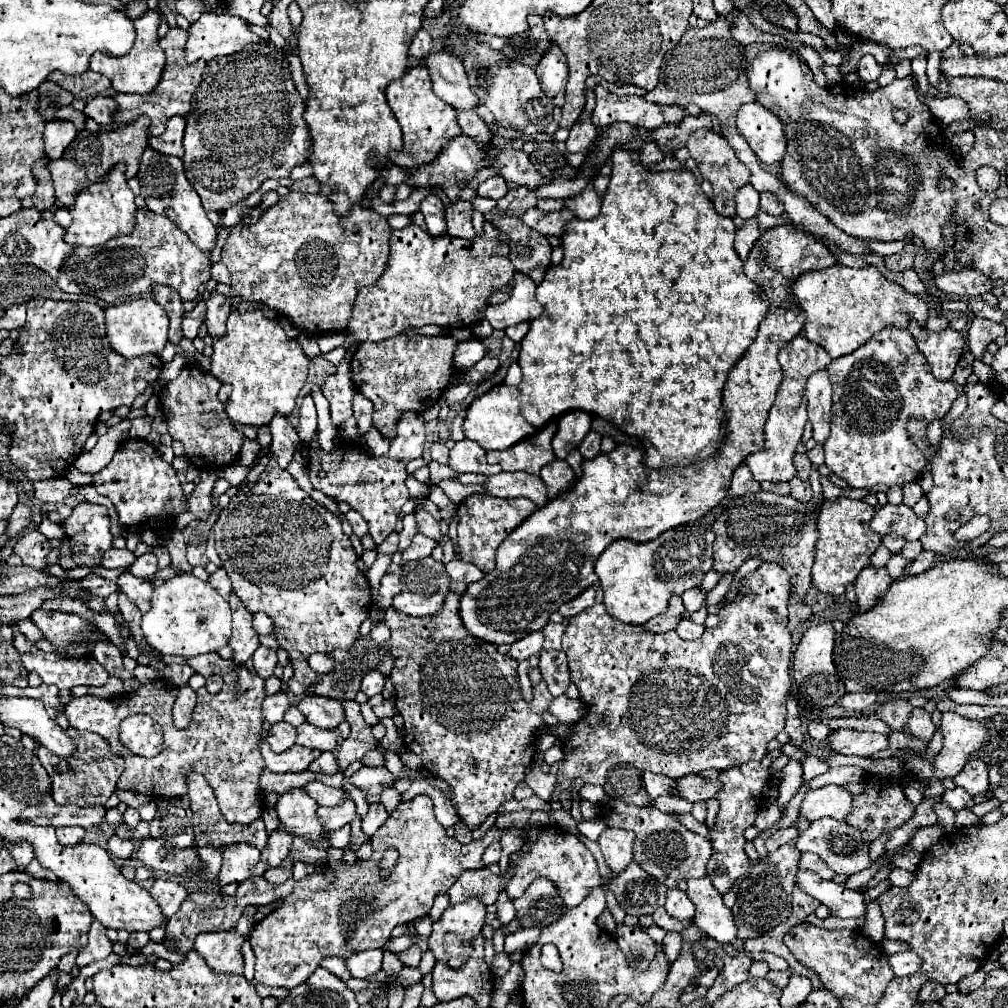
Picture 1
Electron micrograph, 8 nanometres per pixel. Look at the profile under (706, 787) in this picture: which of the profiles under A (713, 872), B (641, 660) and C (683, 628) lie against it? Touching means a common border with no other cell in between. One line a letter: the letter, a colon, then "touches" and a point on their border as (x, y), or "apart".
A: touches (720, 788)
B: touches (688, 774)
C: apart

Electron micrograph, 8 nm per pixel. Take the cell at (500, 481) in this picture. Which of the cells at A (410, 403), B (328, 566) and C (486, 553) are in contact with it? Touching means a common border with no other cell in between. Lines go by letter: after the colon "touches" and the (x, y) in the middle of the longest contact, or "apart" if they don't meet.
A: apart
B: apart
C: touches (514, 498)

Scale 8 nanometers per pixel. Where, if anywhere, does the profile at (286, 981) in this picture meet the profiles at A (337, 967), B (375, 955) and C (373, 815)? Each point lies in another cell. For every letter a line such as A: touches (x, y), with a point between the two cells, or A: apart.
A: touches (331, 956)
B: touches (364, 950)
C: touches (380, 826)

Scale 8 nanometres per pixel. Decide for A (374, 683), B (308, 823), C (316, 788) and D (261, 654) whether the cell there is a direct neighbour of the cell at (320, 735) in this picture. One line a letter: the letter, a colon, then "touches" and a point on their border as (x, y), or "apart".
A: apart
B: apart
C: apart
D: apart

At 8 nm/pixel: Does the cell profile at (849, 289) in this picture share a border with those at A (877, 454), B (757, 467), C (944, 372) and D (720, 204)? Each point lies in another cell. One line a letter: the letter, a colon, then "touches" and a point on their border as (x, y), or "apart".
A: touches (870, 338)
B: touches (818, 343)
C: touches (916, 321)
D: apart

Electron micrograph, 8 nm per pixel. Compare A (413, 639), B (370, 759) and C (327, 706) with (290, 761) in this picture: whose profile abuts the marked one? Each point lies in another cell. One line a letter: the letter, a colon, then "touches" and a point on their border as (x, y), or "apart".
A: apart
B: apart
C: apart

